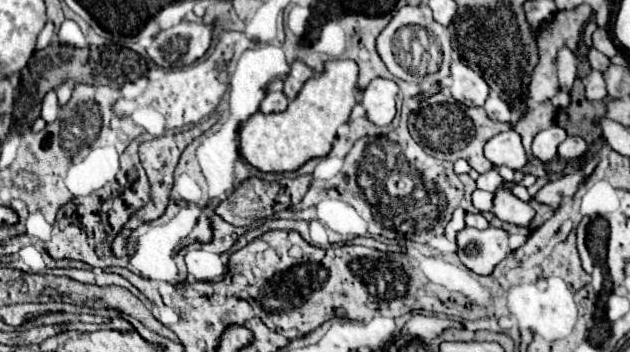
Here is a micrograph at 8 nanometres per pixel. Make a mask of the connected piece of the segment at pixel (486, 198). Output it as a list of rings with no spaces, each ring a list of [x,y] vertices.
[[[476,189],[474,193],[472,193],[472,203],[474,203],[474,207],[478,209],[478,211],[492,211],[492,193],[488,193],[488,191],[482,191],[482,189]]]

